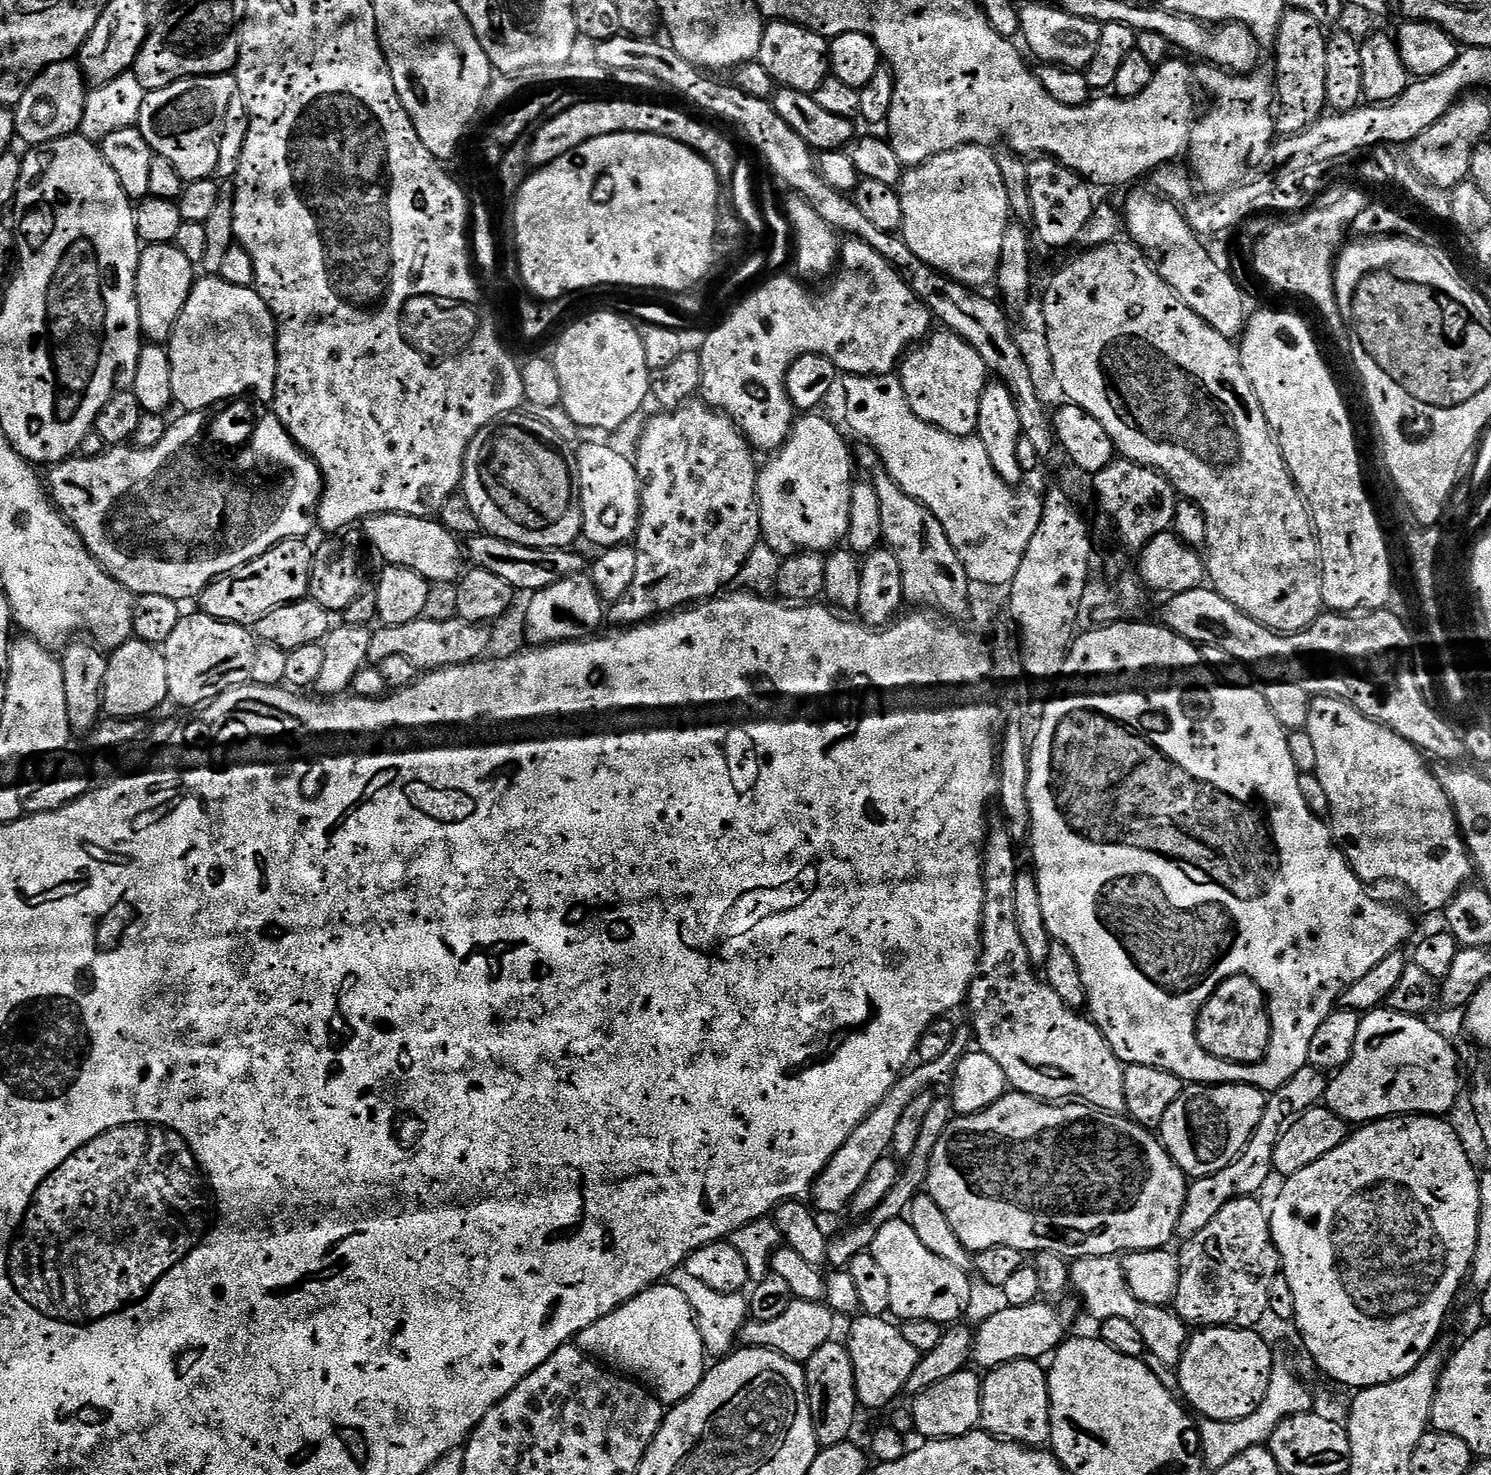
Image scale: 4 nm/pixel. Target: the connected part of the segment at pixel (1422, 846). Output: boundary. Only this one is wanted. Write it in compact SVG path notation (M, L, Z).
M1331 698L1313 699L1309 706L1309 720L1306 731L1311 741L1314 742L1314 750L1318 757L1318 766L1315 770L1316 778L1322 784L1326 797L1329 798L1332 837L1336 839L1336 844L1339 845L1340 851L1347 858L1348 864L1351 865L1356 876L1368 886L1378 883L1379 880L1397 880L1398 883L1405 884L1416 895L1421 906L1428 912L1437 911L1436 913L1439 913L1447 908L1449 902L1460 893L1461 888L1471 881L1468 879L1471 878L1472 874L1474 876L1474 863L1472 861L1472 853L1468 851L1468 845L1465 843L1460 831L1460 823L1456 820L1456 811L1452 809L1450 798L1443 786L1438 782L1435 771L1431 767L1428 769L1429 761L1426 759L1425 753L1421 752L1419 748L1416 748L1410 742L1406 742L1406 738L1394 734L1394 730L1390 730L1386 726L1366 718L1361 712L1354 710L1354 706L1350 706L1345 700L1334 700Z

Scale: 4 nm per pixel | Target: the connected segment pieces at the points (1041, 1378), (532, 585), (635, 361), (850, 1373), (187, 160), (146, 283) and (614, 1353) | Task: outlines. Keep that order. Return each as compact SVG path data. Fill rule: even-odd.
M1034 1360L1006 1362L983 1377L979 1427L999 1440L1013 1440L1015 1444L1025 1446L1044 1446L1052 1438L1051 1405L1048 1373L1043 1363Z
M487 534L467 537L466 560L473 568L490 570L490 574L498 574L502 582L509 584L517 593L524 592L523 594L554 586L554 582L562 582L562 578L579 576L585 571L583 558L572 548L522 546L518 542Z
M611 310L596 312L577 324L572 324L560 336L556 344L554 363L561 382L560 403L580 429L597 428L600 432L612 432L620 428L650 396L652 377L646 366L646 350L642 350L640 329L629 317Z
M833 1338L819 1346L818 1350L803 1365L804 1374L808 1377L808 1402L812 1405L816 1421L816 1443L820 1448L841 1444L843 1440L849 1439L853 1434L852 1427L856 1424L856 1408L858 1401L856 1399L856 1371L854 1362L850 1358L847 1347L838 1342L839 1339Z
M235 75L191 76L174 82L165 88L147 93L138 107L138 127L142 138L152 147L155 155L167 158L170 166L178 170L185 182L190 180L207 180L215 177L216 167L220 164L220 131L224 128L224 119L228 116L228 107L237 99Z
M175 243L150 244L141 251L138 270L136 271L136 301L138 302L138 318L140 319L140 331L151 343L167 345L177 318L182 314L186 306L186 298L192 292L194 283L194 265L182 255Z
M667 1282L653 1284L618 1310L598 1318L594 1326L586 1326L574 1337L574 1343L585 1356L642 1382L665 1406L681 1404L699 1386L706 1371L702 1334L698 1334L690 1302L682 1290Z

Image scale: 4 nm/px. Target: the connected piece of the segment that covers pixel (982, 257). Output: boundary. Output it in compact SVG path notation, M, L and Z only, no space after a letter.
M967 144L938 154L917 168L908 168L900 179L898 191L904 219L902 239L910 250L914 250L914 254L918 254L918 258L922 258L922 262L973 290L983 289L983 284L991 285L995 281L1002 258L1002 238L1010 223L1010 213L1002 170L998 170L996 157L987 147Z

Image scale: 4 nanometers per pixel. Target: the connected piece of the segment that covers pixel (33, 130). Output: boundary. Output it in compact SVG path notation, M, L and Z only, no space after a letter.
M75 59L46 66L34 78L34 82L30 82L26 94L22 94L14 106L16 140L24 143L24 146L35 146L79 133L88 95L90 88L84 79L84 71Z

